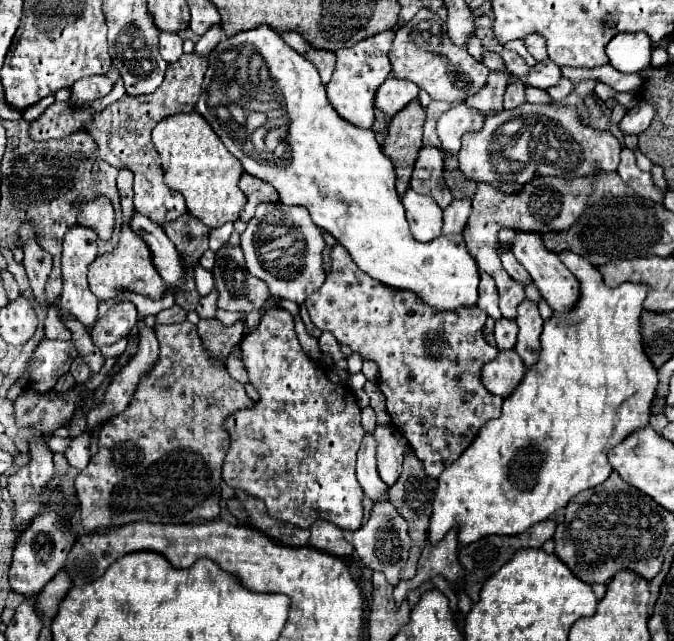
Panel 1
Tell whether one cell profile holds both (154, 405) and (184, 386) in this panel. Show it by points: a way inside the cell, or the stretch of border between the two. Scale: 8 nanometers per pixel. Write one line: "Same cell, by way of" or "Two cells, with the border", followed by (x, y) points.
Same cell, by way of (171, 398)

